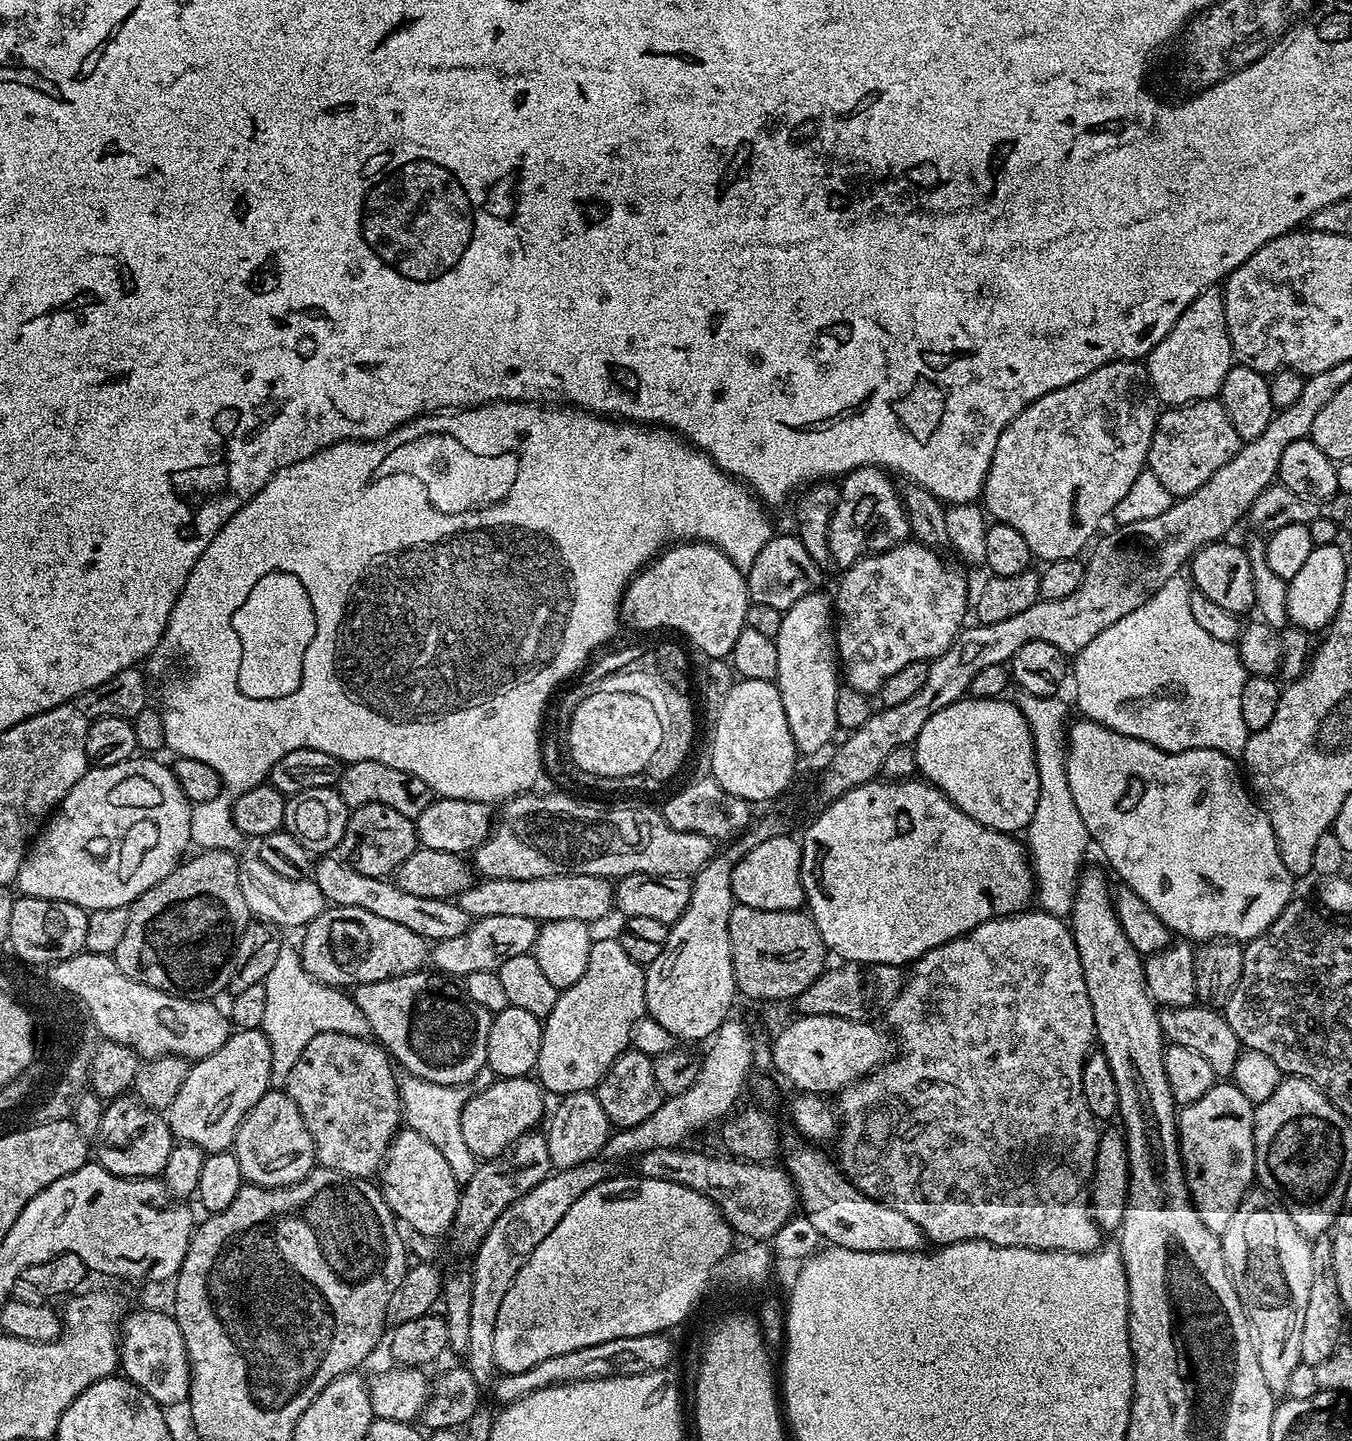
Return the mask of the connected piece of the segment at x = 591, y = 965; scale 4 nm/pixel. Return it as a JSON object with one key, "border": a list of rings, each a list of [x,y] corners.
{"border":[[[593,939],[586,974],[582,974],[582,978],[578,978],[574,986],[563,989],[557,995],[554,1010],[543,1021],[542,1046],[538,1050],[534,1076],[545,1093],[557,1092],[557,1097],[563,1098],[571,1092],[593,1091],[600,1085],[612,1063],[629,1051],[634,1026],[646,1016],[644,974],[642,965],[634,962],[634,958],[630,958],[630,954],[622,950],[619,939]]]}

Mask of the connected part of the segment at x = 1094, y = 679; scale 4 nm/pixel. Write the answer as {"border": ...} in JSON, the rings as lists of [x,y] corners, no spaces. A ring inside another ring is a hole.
{"border":[[[1177,574],[1169,578],[1146,603],[1138,606],[1138,610],[1126,614],[1126,618],[1118,618],[1118,622],[1114,622],[1114,626],[1102,630],[1102,634],[1098,634],[1098,638],[1094,638],[1094,642],[1090,642],[1090,646],[1086,646],[1076,653],[1074,663],[1070,668],[1070,680],[1071,683],[1076,683],[1076,704],[1080,707],[1079,715],[1085,720],[1098,722],[1118,734],[1138,738],[1163,752],[1209,748],[1233,758],[1240,758],[1244,755],[1244,747],[1250,735],[1246,722],[1242,722],[1242,686],[1248,681],[1250,674],[1242,666],[1239,651],[1232,644],[1213,638],[1211,634],[1206,634],[1206,630],[1202,630],[1202,626],[1198,626],[1194,614],[1190,614],[1190,600],[1188,598],[1190,584],[1185,577],[1185,581],[1182,577],[1183,575]]]}

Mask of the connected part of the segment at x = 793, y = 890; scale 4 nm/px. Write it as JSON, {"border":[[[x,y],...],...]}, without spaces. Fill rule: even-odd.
{"border":[[[790,834],[767,838],[760,846],[755,846],[738,862],[732,871],[732,895],[736,904],[754,906],[758,910],[800,910],[805,907],[804,887],[800,873],[800,845]]]}

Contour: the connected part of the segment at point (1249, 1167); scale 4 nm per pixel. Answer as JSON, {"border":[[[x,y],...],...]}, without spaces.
{"border":[[[1217,1082],[1198,1102],[1183,1105],[1178,1112],[1180,1130],[1180,1157],[1184,1163],[1184,1177],[1188,1183],[1188,1193],[1192,1195],[1192,1205],[1198,1210],[1204,1225],[1218,1234],[1223,1234],[1234,1218],[1234,1210],[1242,1198],[1253,1187],[1256,1180],[1256,1155],[1254,1154],[1254,1106],[1231,1082]]]}

